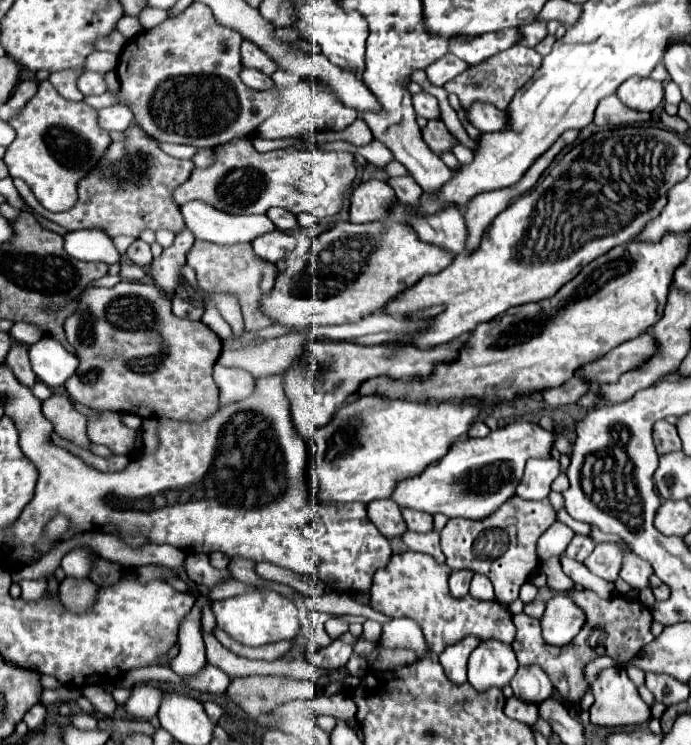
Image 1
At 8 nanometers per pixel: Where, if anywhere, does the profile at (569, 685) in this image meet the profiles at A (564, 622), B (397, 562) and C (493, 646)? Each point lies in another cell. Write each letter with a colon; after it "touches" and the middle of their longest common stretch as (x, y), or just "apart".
A: touches (551, 643)
B: touches (515, 629)
C: touches (515, 654)

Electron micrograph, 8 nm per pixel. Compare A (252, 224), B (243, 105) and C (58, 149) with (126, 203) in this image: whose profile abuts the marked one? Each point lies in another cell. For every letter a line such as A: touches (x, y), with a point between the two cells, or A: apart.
A: touches (183, 217)
B: touches (146, 132)
C: touches (77, 187)

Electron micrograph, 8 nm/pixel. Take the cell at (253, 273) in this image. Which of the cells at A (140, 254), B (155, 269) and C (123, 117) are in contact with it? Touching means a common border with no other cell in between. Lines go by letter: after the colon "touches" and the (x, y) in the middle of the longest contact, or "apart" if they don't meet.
A: apart
B: touches (188, 251)
C: apart

